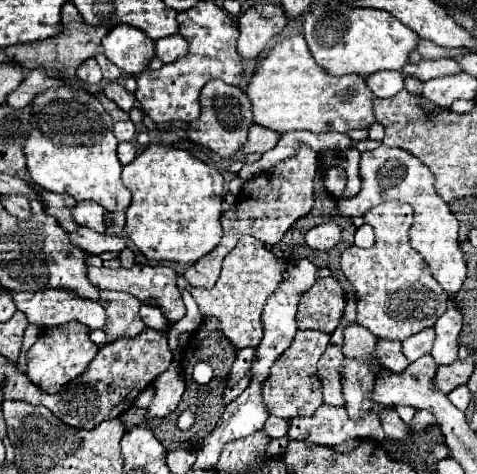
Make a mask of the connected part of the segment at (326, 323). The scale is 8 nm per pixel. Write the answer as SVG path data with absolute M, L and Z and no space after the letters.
M333 276L317 278L311 290L299 298L297 328L333 334L333 330L339 326L345 304L345 292Z

